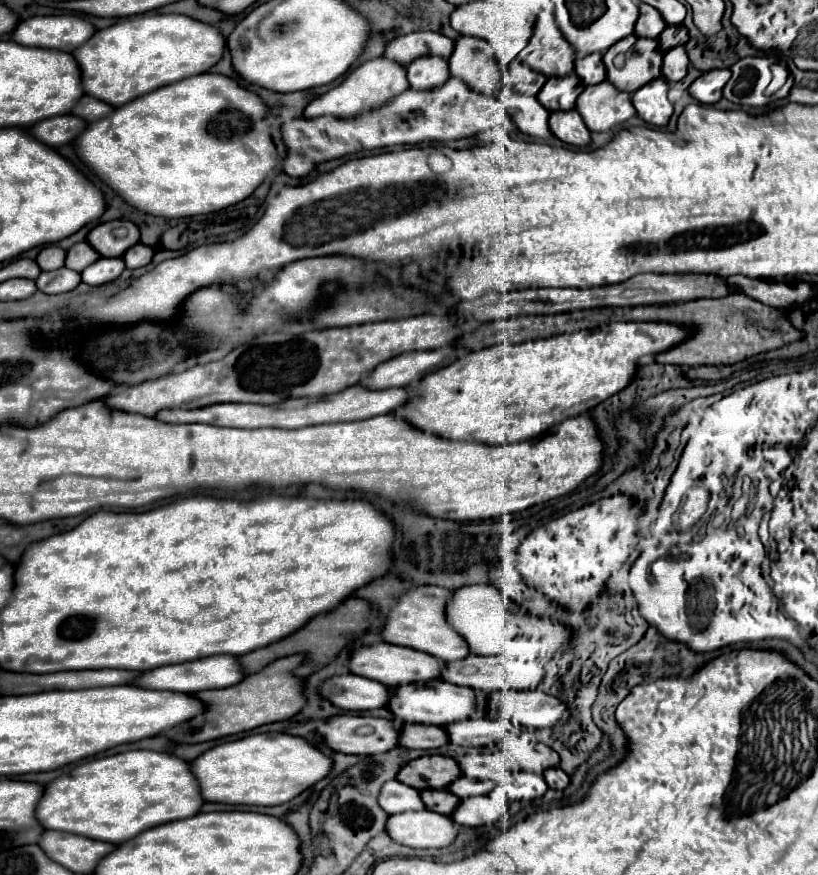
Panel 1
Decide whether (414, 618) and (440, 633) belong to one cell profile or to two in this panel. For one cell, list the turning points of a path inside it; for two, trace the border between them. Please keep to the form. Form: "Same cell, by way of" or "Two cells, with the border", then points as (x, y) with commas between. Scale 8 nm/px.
Same cell, by way of (432, 631)

